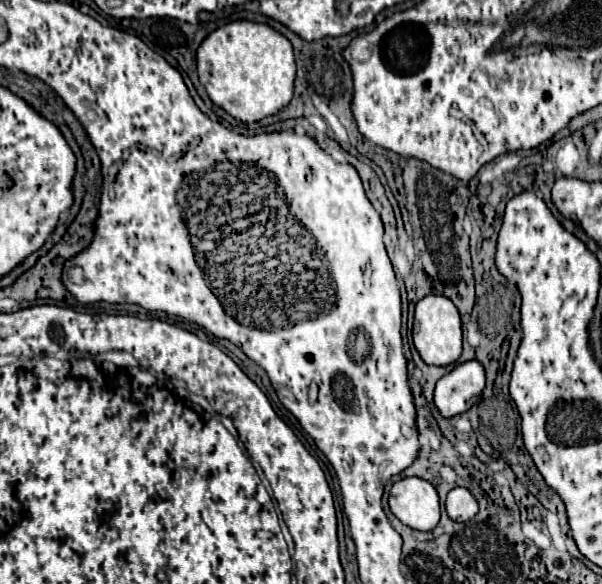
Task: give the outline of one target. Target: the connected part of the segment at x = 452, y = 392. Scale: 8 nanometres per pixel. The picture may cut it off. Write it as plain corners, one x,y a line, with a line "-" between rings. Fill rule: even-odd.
478,361
456,365
434,389
434,405
442,417
452,419
466,413
484,389
484,367

